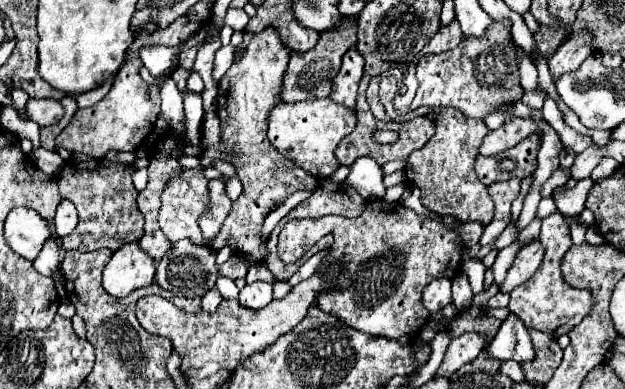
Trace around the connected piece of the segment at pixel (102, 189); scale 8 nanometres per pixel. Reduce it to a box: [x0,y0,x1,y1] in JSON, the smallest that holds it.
[57,159,143,251]

